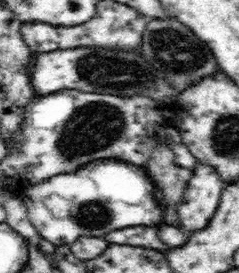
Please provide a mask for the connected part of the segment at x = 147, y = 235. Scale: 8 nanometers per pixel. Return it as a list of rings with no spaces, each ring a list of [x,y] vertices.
[[[135,226],[134,228],[118,229],[104,237],[109,244],[130,245],[140,248],[154,249],[166,253],[171,247],[165,245],[154,226]]]

